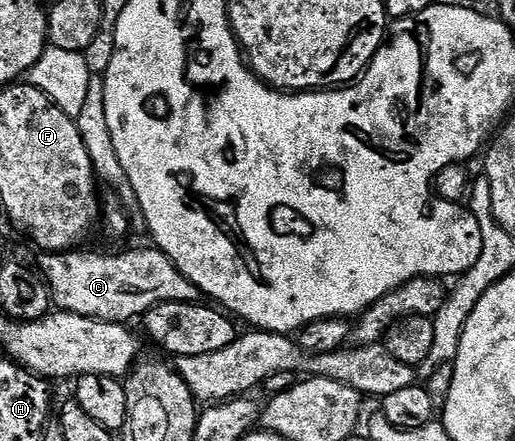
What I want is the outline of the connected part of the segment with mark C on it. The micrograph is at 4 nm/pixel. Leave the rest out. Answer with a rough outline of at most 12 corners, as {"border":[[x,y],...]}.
{"border":[[153,245],[46,253],[57,310],[109,323],[198,287]]}

